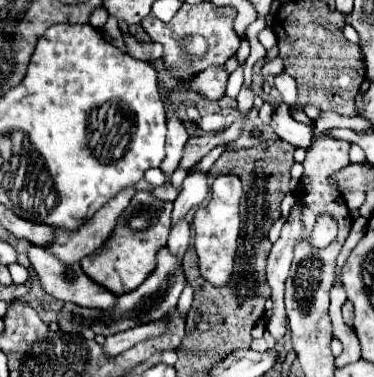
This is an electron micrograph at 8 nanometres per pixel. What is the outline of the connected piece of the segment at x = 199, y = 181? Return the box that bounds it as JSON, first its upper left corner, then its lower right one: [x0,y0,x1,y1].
[172,173,208,227]

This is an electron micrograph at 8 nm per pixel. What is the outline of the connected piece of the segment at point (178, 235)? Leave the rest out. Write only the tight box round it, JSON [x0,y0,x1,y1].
[168,221,190,261]

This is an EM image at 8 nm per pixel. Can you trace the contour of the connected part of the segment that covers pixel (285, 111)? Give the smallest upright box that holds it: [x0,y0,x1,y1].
[270,103,312,149]

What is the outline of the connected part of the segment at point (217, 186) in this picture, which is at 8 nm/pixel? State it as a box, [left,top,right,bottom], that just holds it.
[194,175,242,287]

